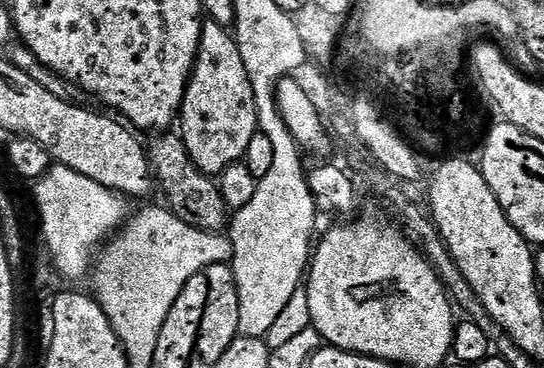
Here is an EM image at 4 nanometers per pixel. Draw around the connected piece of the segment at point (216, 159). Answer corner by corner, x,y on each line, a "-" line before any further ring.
211,21
202,24
198,57
194,60
194,71
190,75
190,84
186,87
182,102
180,127
181,123
182,143
199,170
211,177
221,177
234,164
241,164
245,160
246,150
252,142
253,135
259,132
252,81
248,77
248,69
244,69
244,57
240,57
237,38
227,28

